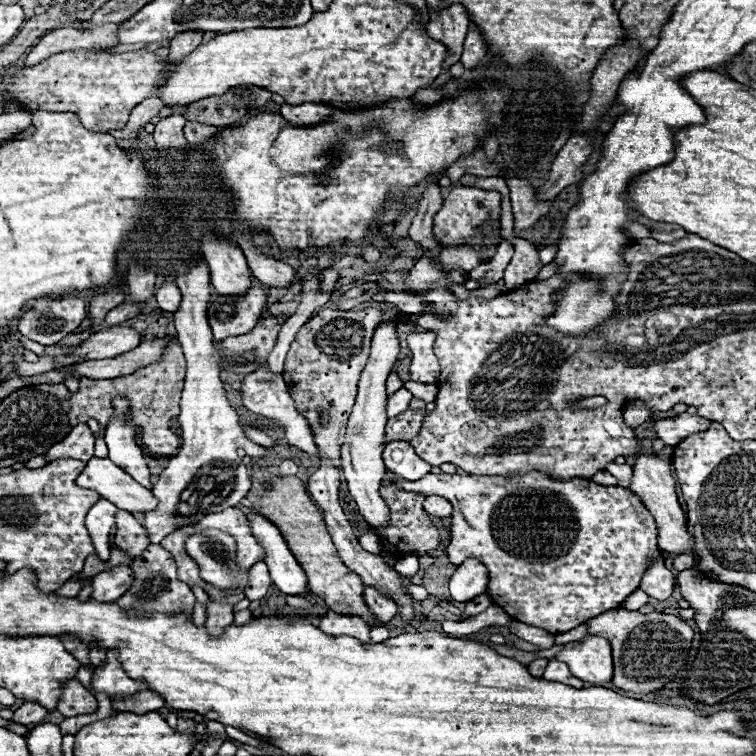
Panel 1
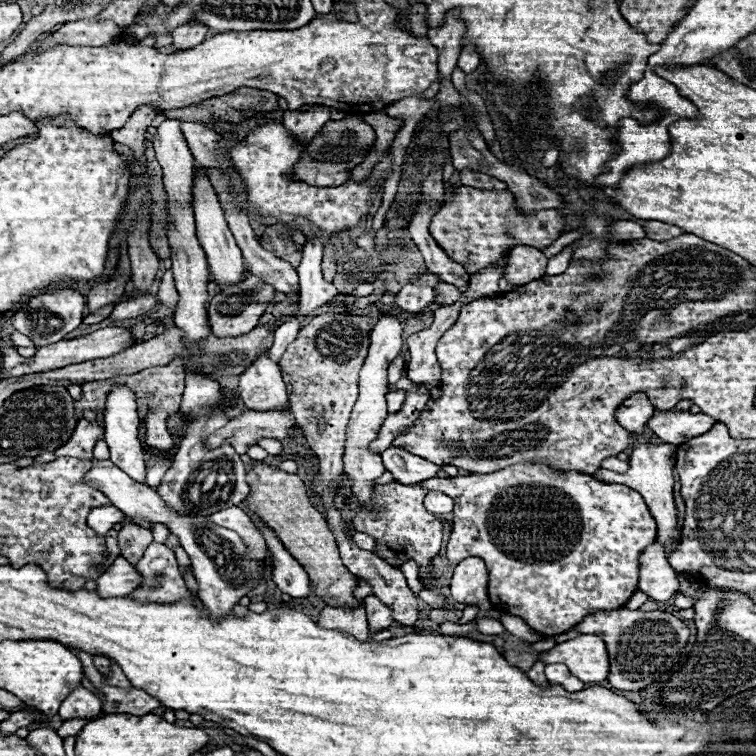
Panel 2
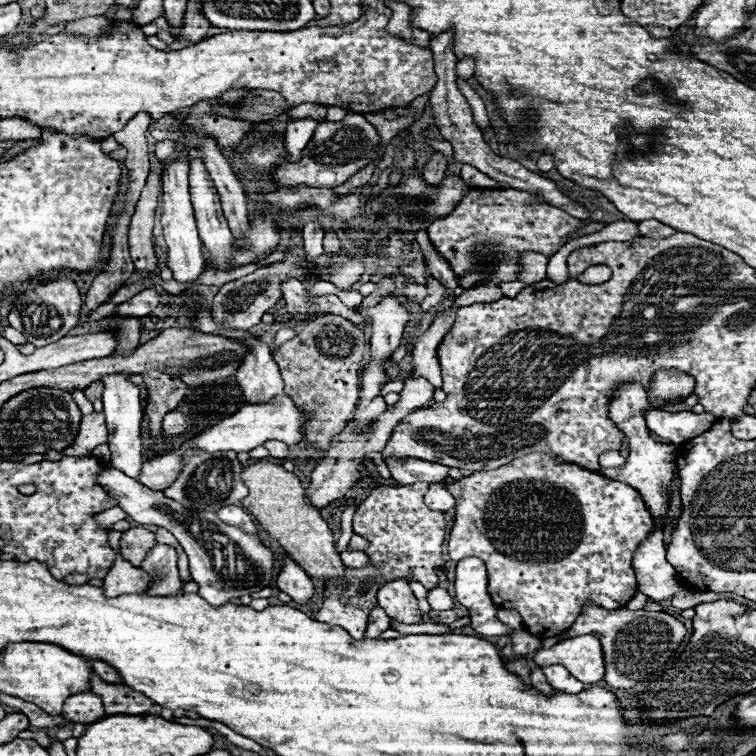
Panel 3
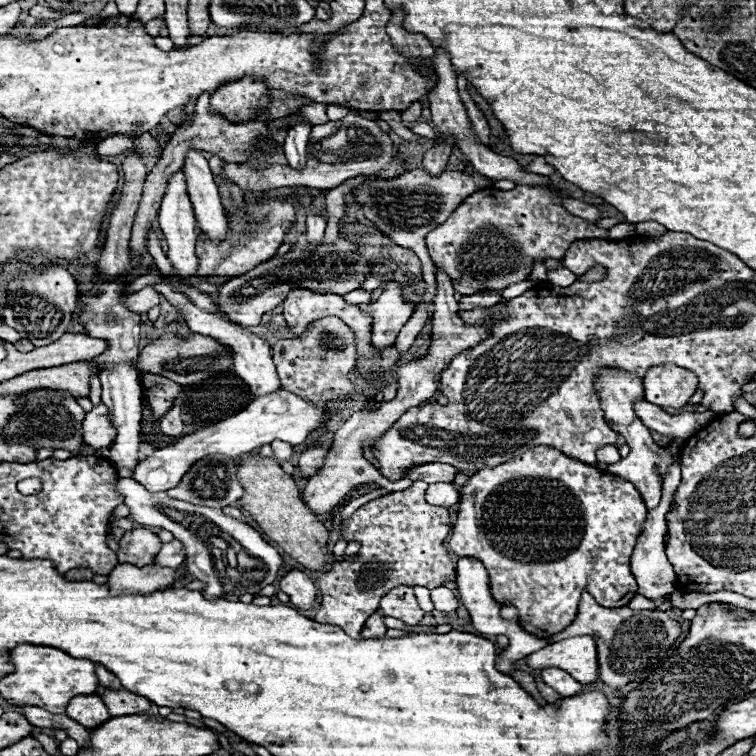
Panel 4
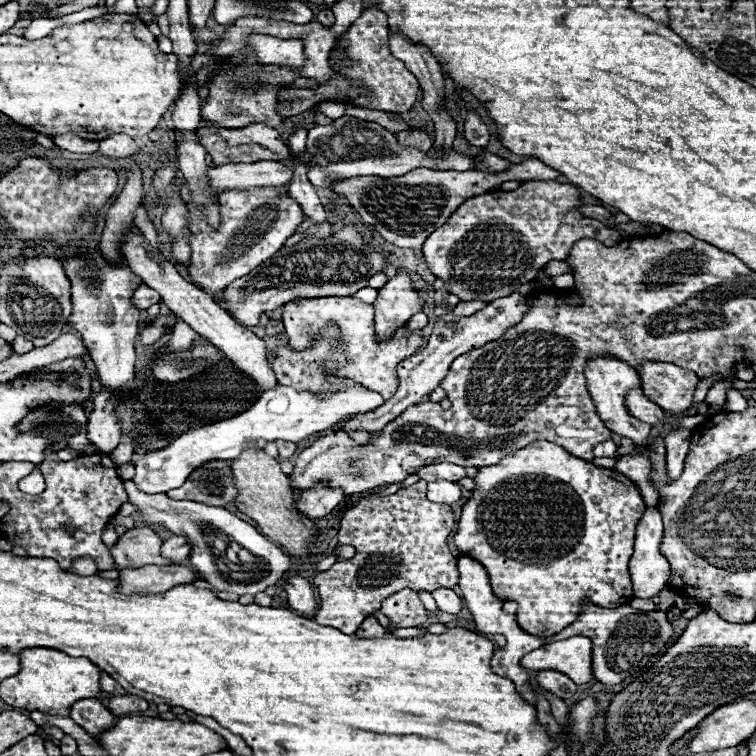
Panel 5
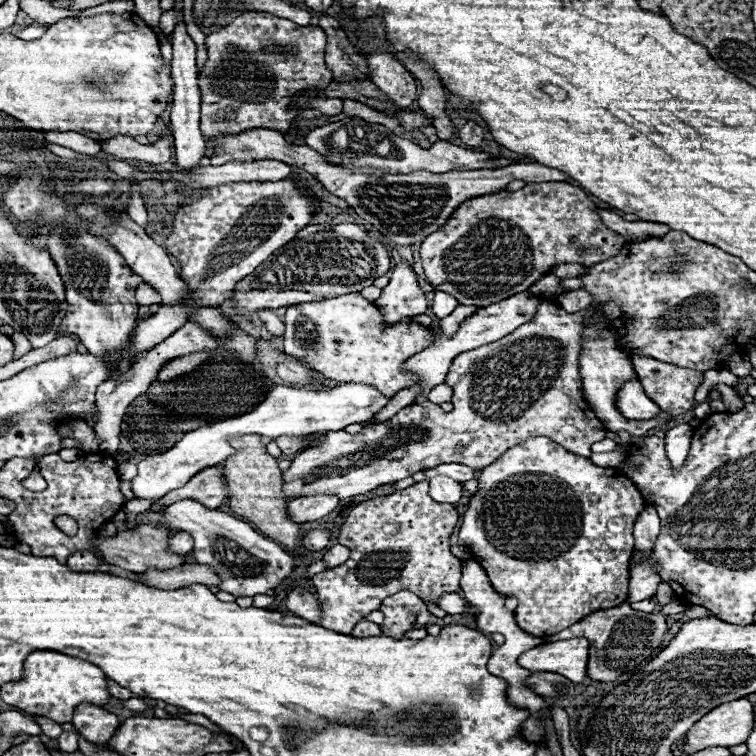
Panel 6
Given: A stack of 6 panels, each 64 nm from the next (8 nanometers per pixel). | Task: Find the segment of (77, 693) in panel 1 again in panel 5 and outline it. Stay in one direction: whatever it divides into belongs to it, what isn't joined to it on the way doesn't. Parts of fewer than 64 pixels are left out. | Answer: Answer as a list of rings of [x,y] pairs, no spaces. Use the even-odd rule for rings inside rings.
[[[92,698],[76,700],[70,708],[70,718],[94,738],[98,738],[104,730],[108,730],[116,720],[116,716],[108,708],[104,708],[100,700]]]

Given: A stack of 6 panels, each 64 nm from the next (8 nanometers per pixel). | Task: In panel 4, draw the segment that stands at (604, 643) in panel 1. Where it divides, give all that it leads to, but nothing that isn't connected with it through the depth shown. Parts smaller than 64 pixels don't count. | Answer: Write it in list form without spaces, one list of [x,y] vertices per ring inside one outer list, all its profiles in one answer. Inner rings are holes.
[[[574,636],[548,644],[546,648],[528,656],[528,666],[532,666],[534,670],[556,666],[566,670],[572,678],[576,678],[582,684],[596,682],[598,680],[596,642],[592,636]]]

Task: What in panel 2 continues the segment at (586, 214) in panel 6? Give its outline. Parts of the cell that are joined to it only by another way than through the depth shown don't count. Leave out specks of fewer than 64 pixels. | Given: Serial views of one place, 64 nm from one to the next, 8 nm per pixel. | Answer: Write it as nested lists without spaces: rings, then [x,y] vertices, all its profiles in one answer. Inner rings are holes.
[[[458,186],[452,198],[434,214],[430,232],[434,240],[444,248],[444,252],[460,262],[466,272],[478,272],[482,268],[492,266],[492,262],[502,262],[504,254],[510,252],[516,244],[534,246],[544,250],[564,232],[562,212],[558,210],[540,210],[528,218],[524,218],[516,206],[510,190],[478,190],[470,186]]]

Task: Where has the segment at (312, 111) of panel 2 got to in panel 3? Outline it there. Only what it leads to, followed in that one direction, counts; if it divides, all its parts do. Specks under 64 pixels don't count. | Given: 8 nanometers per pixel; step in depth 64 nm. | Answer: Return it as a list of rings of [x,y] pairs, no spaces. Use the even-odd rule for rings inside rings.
[[[312,118],[288,120],[284,140],[286,140],[286,150],[290,154],[290,162],[298,162],[302,158],[302,150],[310,142],[316,124],[320,124],[320,120],[312,120]]]

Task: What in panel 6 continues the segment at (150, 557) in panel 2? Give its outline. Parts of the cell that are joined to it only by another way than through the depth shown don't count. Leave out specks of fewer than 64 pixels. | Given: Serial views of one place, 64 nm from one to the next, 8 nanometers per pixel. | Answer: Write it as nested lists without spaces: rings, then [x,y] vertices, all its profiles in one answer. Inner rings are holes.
[[[180,532],[178,536],[172,536],[168,542],[168,550],[178,556],[188,556],[192,552],[192,538],[186,532]]]

